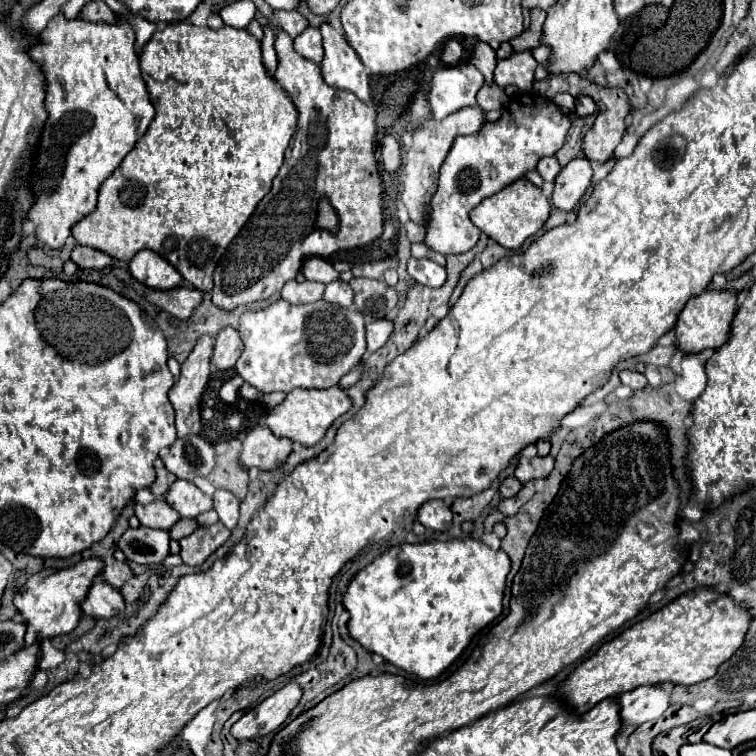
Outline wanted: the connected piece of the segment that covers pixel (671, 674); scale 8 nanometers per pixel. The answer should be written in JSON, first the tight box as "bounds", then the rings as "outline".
{"bounds":[557,586,751,712],"outline":[[[707,586],[695,588],[605,642],[589,660],[571,672],[557,692],[577,712],[587,712],[605,698],[645,684],[699,684],[715,676],[719,666],[743,646],[749,622],[751,612],[729,594]]]}

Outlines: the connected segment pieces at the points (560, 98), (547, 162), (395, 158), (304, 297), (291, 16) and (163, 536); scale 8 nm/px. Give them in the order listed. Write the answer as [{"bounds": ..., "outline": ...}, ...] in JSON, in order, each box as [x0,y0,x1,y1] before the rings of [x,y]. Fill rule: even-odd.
[{"bounds":[553,94,575,112],"outline":[[[557,94],[555,98],[553,98],[553,102],[559,106],[559,108],[563,108],[565,112],[573,112],[575,110],[575,98],[571,96],[571,94]]]},{"bounds":[537,156,561,182],"outline":[[[555,156],[543,158],[543,160],[539,160],[539,164],[537,164],[537,172],[541,174],[543,182],[553,182],[555,176],[559,174],[559,170],[561,170],[561,166],[559,166],[559,162],[557,162]]]},{"bounds":[381,136,401,172],"outline":[[[385,136],[381,142],[381,164],[387,172],[393,172],[401,164],[401,144],[393,136]]]},{"bounds":[281,280,325,304],"outline":[[[291,280],[283,286],[281,298],[287,300],[289,304],[311,304],[311,302],[321,300],[323,290],[325,290],[325,284],[319,284],[319,282]]]},{"bounds":[275,10,309,38],"outline":[[[291,10],[291,12],[275,12],[275,16],[279,18],[279,24],[281,24],[281,28],[291,36],[291,38],[295,38],[295,36],[299,36],[299,32],[303,32],[307,26],[309,26],[309,20],[303,16],[303,14],[299,14],[297,10]]]},{"bounds":[117,526,169,566],"outline":[[[147,526],[129,528],[117,542],[117,548],[127,560],[143,566],[159,566],[169,556],[169,532]]]}]

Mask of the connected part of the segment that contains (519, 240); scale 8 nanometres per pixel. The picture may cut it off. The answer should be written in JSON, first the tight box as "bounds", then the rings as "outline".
{"bounds":[471,178,551,250],"outline":[[[519,178],[513,184],[509,184],[507,188],[503,188],[501,192],[493,194],[491,198],[487,198],[479,206],[475,206],[471,210],[471,222],[477,228],[481,228],[483,234],[487,234],[497,244],[501,244],[503,248],[517,250],[529,236],[533,236],[545,224],[549,212],[551,212],[551,204],[545,198],[545,194],[541,192],[541,188],[531,184],[525,178]]]}

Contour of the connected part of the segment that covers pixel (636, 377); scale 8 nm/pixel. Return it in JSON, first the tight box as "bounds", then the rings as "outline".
{"bounds":[621,370,647,390],"outline":[[[623,370],[621,374],[621,384],[629,386],[631,390],[643,390],[647,386],[647,378],[639,372],[631,372],[631,370]]]}

